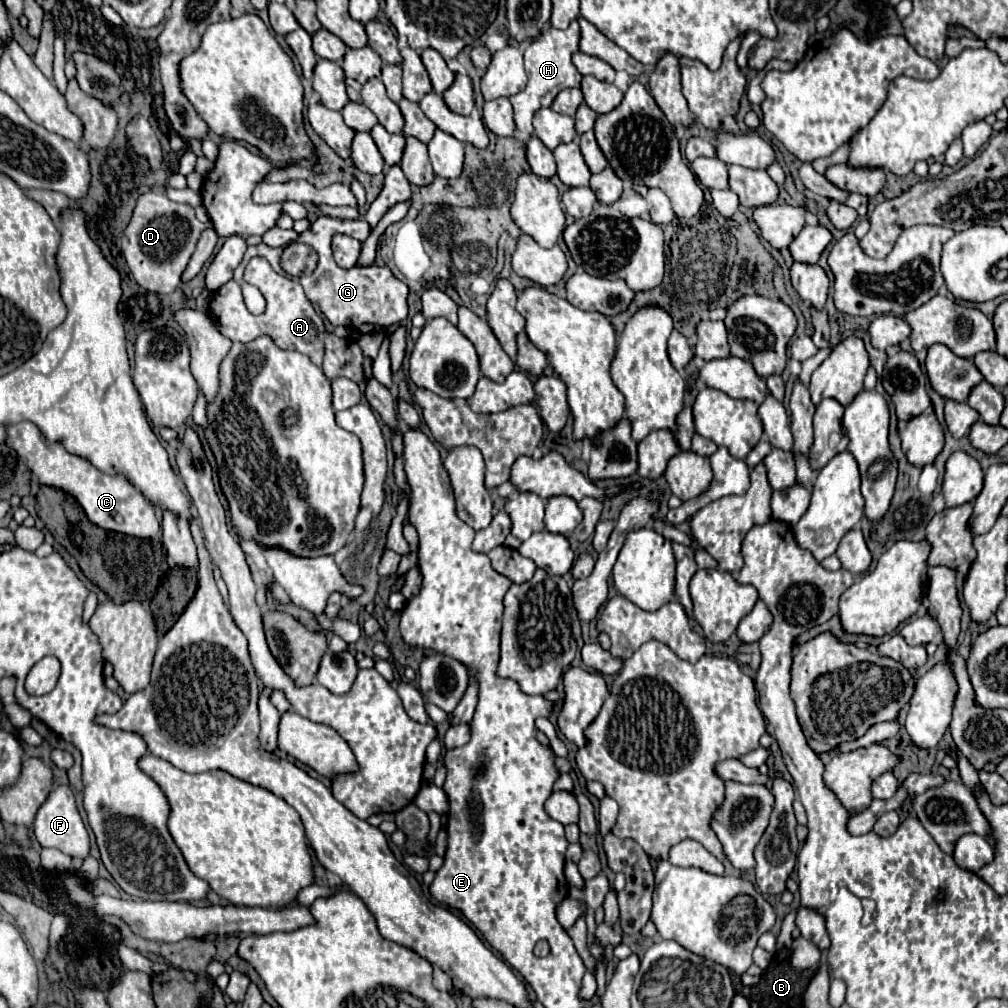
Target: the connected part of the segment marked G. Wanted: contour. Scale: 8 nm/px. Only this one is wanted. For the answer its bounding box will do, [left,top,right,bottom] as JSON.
[300,217,408,331]

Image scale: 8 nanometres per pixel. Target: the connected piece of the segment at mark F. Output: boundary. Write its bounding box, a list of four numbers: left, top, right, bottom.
[34,785,90,859]

